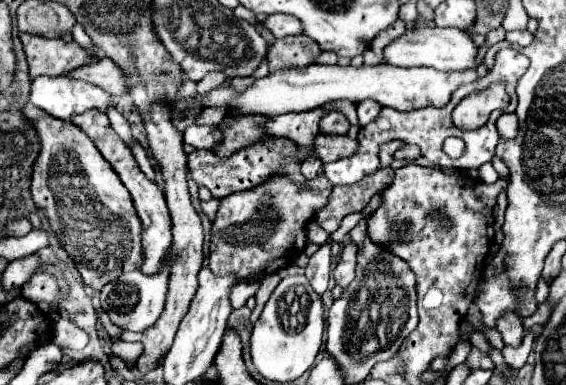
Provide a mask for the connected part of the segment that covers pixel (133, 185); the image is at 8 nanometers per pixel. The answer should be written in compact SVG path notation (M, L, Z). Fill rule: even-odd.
M91 110L87 113L76 114L70 118L72 124L76 124L87 136L94 142L94 146L100 150L100 154L104 156L106 162L110 162L110 166L114 168L114 172L118 174L118 178L122 180L122 184L128 188L132 200L134 200L134 208L136 208L136 214L142 222L142 266L140 266L140 272L142 274L158 274L164 260L166 260L166 254L172 246L172 230L170 230L170 214L168 214L168 208L166 208L166 198L164 198L164 192L160 190L158 184L150 182L144 172L138 168L130 148L124 144L124 140L112 130L109 119L106 114L102 114L98 111Z

